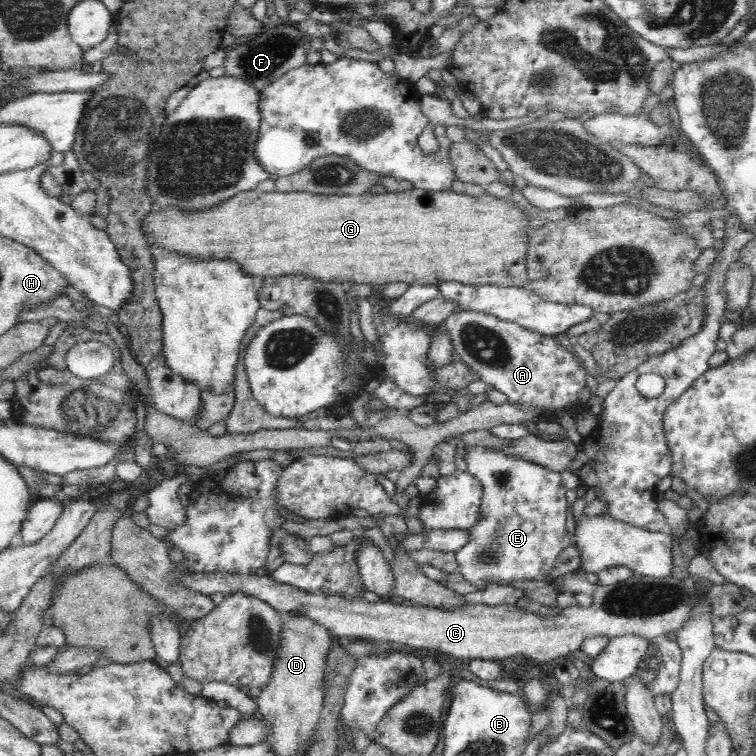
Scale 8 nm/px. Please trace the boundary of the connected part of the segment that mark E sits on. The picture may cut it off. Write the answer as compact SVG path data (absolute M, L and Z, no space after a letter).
M468 446L465 462L467 471L484 485L482 520L468 530L472 533L472 542L460 548L455 556L465 580L474 584L478 590L484 590L486 586L505 585L513 580L544 579L551 571L559 552L570 546L574 539L565 527L570 493L562 483L561 472L486 446Z

